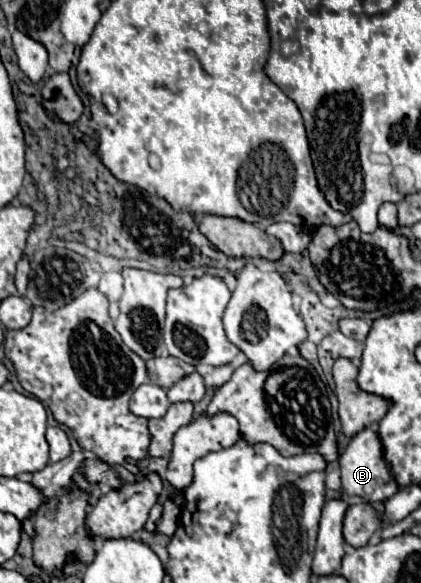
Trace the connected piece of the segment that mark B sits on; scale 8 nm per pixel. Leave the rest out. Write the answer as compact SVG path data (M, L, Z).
M364 428L350 440L348 448L340 456L340 480L342 480L344 494L358 496L368 504L388 500L390 496L394 496L398 492L398 486L396 486L386 462L382 460L382 444L374 430Z

